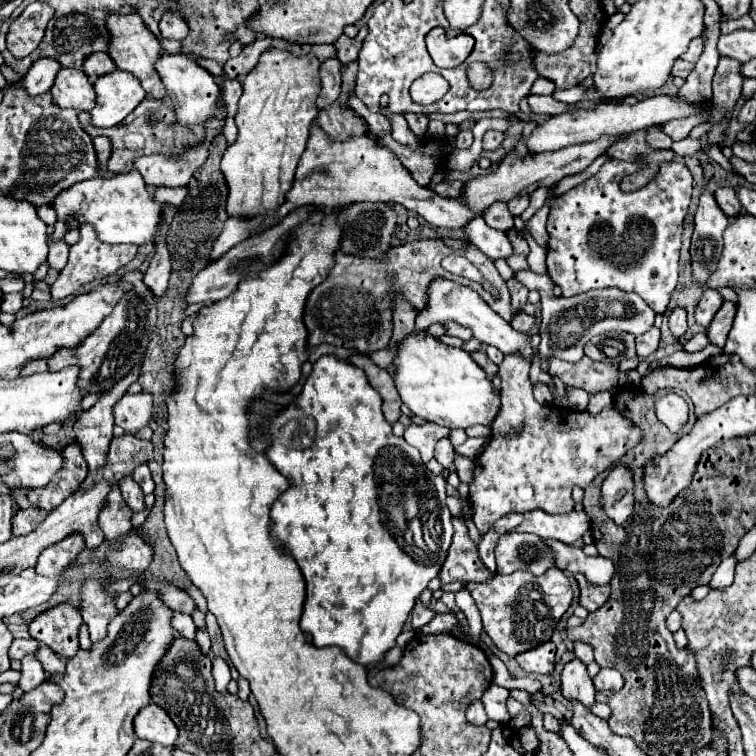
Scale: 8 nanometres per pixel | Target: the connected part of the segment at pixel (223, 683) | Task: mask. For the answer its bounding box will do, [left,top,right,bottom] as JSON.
[213,657,231,693]

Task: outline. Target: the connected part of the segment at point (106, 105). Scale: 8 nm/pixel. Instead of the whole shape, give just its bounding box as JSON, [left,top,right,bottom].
[91,69,145,127]

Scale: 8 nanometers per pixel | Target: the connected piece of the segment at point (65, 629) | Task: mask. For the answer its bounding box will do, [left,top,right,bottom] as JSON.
[29,603,81,657]

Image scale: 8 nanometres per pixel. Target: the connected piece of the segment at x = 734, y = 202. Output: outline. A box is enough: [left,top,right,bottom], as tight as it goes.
[713,187,741,217]

